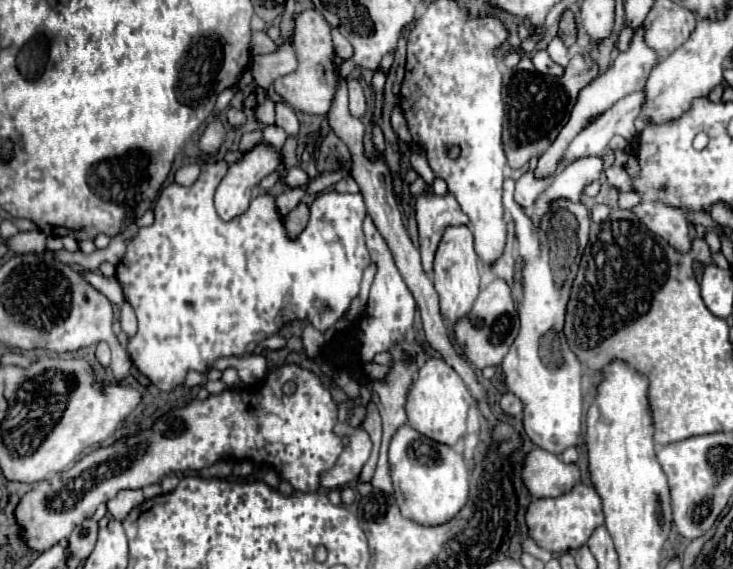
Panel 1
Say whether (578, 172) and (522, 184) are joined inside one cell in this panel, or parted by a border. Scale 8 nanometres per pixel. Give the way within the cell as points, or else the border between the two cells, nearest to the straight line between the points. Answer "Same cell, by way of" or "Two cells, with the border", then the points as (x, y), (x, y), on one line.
Two cells, with the border (530, 212), (532, 211), (533, 207), (535, 207), (538, 198), (548, 189), (548, 186), (550, 186), (550, 184), (552, 183), (554, 175)

